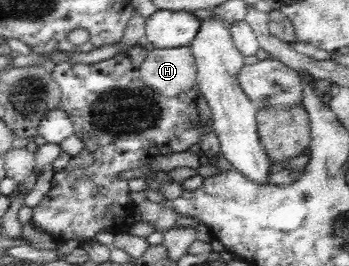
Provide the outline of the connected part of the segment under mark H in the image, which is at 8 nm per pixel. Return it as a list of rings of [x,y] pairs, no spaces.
[[[188,46],[179,48],[153,48],[140,66],[141,83],[164,98],[177,98],[179,94],[196,87],[198,71],[193,51]]]

